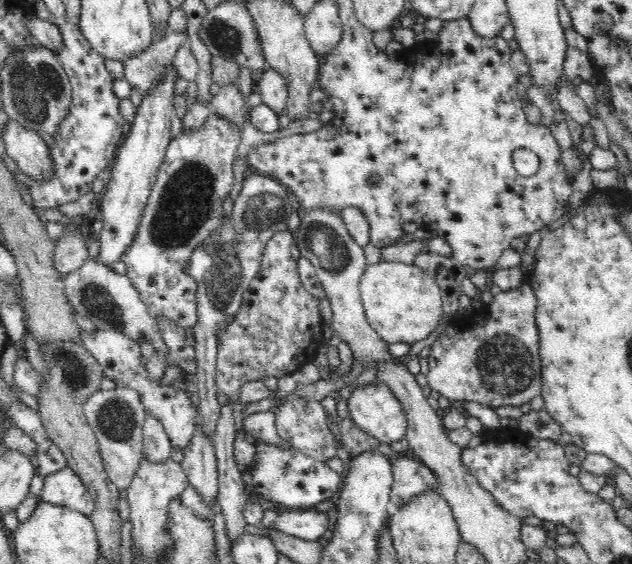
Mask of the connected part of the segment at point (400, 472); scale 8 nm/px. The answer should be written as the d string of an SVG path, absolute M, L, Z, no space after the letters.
M413 453L398 455L391 459L393 482L389 492L389 506L401 509L428 491L438 491L442 480L434 468L430 468L419 456Z

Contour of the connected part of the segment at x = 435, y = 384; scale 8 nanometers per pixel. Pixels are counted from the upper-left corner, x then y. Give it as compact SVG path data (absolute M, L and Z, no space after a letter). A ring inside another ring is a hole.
M523 280L520 286L501 290L493 295L491 303L482 309L448 322L446 329L434 341L428 356L428 385L439 395L453 400L474 401L497 409L499 406L521 406L541 394L541 360L538 331L534 323L533 309L536 297L532 287ZM502 375L502 380L490 380L490 376Z

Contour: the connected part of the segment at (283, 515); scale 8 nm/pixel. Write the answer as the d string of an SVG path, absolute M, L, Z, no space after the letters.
M323 509L276 512L272 527L287 536L320 541L327 530L327 513Z

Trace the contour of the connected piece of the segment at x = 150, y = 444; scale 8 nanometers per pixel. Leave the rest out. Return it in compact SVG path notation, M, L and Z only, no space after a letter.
M145 408L143 432L143 453L151 460L164 460L170 457L171 440L160 419Z

